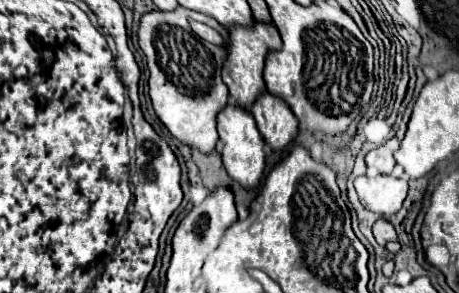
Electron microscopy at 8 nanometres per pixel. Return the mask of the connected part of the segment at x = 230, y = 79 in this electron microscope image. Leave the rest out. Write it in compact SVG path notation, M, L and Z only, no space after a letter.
M254 21L250 27L228 27L228 37L224 39L218 31L214 31L208 25L202 23L194 23L194 33L214 45L222 45L226 47L228 55L226 61L222 65L222 79L230 89L230 101L238 103L240 107L250 109L254 99L260 95L260 89L264 89L264 81L262 81L262 69L264 69L264 59L268 55L270 49L278 49L282 47L282 39L280 39L280 31L276 29L274 23L260 23Z

